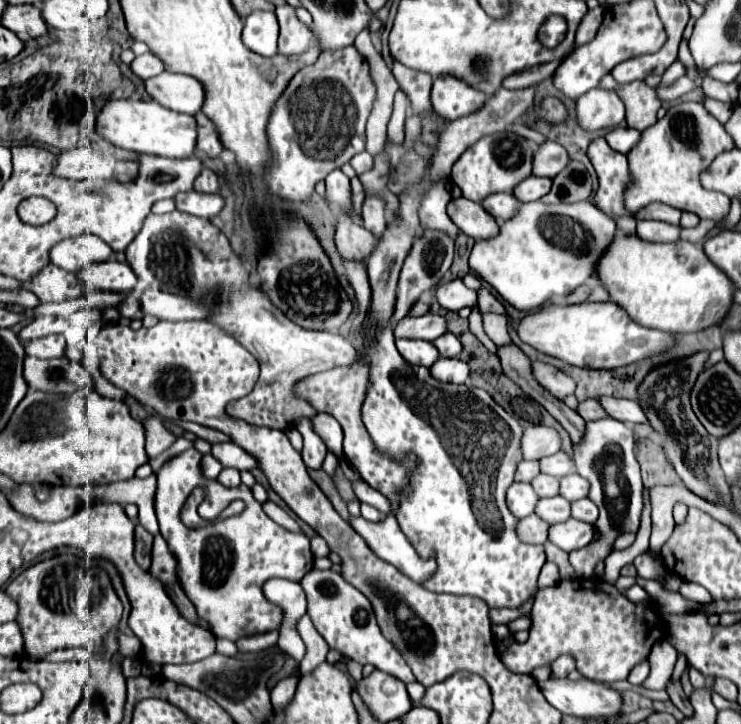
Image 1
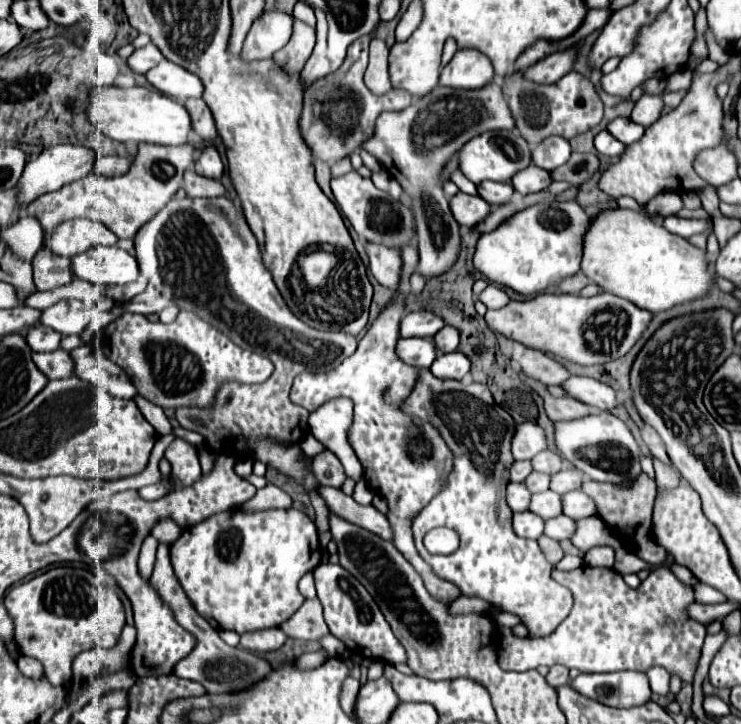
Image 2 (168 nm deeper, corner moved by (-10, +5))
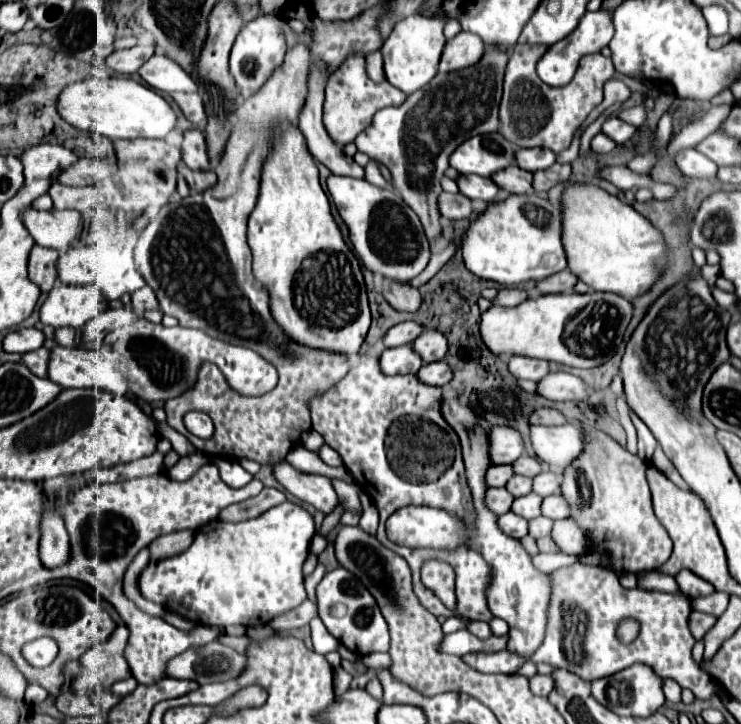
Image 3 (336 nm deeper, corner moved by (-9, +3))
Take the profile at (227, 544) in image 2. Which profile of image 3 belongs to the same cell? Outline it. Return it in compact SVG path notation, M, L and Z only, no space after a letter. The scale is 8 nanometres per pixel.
M290 501L250 521L226 525L216 519L196 531L194 543L186 551L156 565L150 563L140 575L140 591L150 601L198 625L222 629L230 625L266 625L306 599L302 565L314 533L312 515Z

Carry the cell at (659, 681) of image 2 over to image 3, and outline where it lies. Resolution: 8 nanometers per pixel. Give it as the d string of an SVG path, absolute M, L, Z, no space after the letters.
M664 679L662 681L662 691L666 695L666 701L670 701L670 703L678 703L680 701L680 691L682 689L672 679Z

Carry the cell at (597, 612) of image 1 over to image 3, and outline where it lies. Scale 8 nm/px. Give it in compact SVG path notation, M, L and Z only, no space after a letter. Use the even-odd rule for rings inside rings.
M576 563L572 567L552 573L554 599L550 605L550 619L544 643L532 653L532 657L514 657L508 661L508 651L496 653L468 653L464 655L470 667L482 673L516 673L524 663L548 663L558 669L568 669L584 681L610 677L634 663L644 663L658 677L670 677L680 687L688 687L696 699L708 699L714 695L714 679L692 657L696 639L692 637L688 619L692 613L690 599L682 593L624 589L618 575L606 567L594 567ZM622 619L636 619L640 623L640 635L632 643L622 643L616 635Z

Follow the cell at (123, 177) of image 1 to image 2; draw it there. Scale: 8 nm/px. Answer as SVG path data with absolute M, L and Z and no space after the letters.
M101 157L95 163L95 175L123 175L129 171L131 159L129 157Z

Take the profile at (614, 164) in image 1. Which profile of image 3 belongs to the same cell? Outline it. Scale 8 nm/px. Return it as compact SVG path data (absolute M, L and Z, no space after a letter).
M598 133L598 135L592 139L592 151L598 153L598 155L610 153L610 151L614 151L614 149L616 149L616 143L614 143L610 137L606 137L604 133Z

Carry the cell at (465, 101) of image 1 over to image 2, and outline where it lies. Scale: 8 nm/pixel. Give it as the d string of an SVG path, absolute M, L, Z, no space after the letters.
M459 49L443 67L439 83L447 87L479 89L493 79L493 65L489 57L475 49Z

